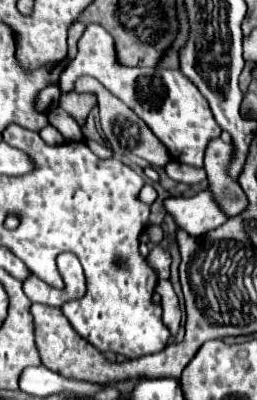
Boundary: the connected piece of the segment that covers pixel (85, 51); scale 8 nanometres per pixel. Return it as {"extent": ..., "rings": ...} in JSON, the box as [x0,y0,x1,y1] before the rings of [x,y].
{"extent":[61,25,221,167],"rings":[[[87,25],[77,43],[77,57],[61,71],[61,91],[73,91],[73,83],[81,75],[90,75],[101,81],[107,91],[111,91],[129,109],[133,109],[163,141],[175,161],[203,167],[205,147],[211,139],[217,139],[221,135],[221,127],[217,125],[213,113],[209,113],[209,103],[205,101],[205,97],[197,93],[197,87],[179,69],[121,67],[115,61],[113,37],[99,25]]]}

